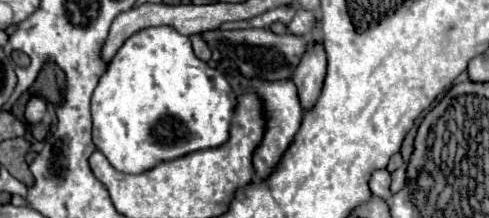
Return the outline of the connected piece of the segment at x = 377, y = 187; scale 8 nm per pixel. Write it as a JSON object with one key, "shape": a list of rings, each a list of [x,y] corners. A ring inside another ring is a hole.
{"shape":[[[386,170],[374,172],[372,180],[370,180],[370,190],[372,190],[374,196],[390,202],[390,198],[392,198],[392,194],[390,194],[390,174]]]}

